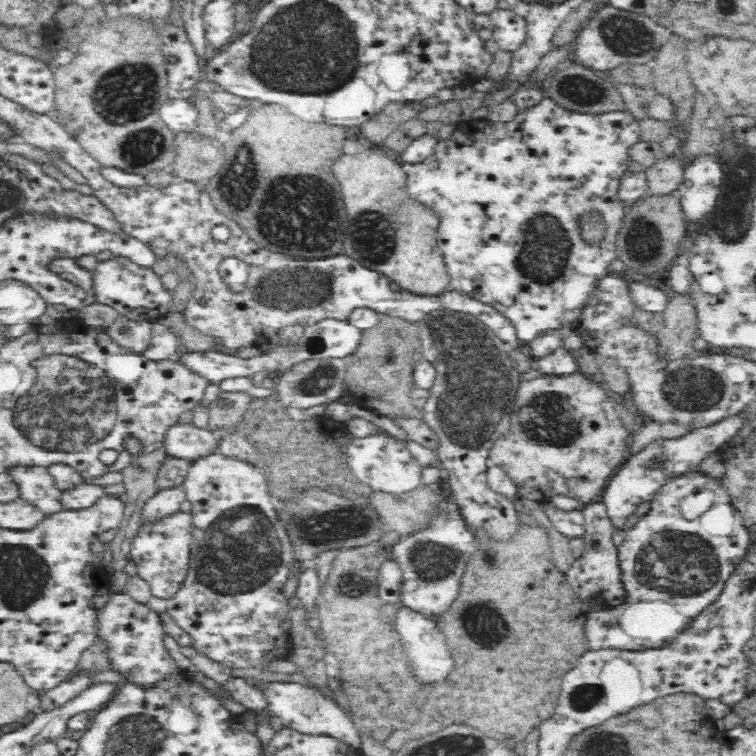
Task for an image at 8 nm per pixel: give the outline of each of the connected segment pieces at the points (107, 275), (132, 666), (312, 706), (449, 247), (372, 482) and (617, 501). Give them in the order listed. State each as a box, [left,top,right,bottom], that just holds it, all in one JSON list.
[[93,255,174,321],[99,595,179,684],[246,679,360,750],[404,97,642,344],[345,434,425,494],[603,417,740,530]]

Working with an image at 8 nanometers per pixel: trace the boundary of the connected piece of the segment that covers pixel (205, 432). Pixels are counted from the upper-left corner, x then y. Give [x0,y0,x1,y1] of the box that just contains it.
[164,423,222,464]

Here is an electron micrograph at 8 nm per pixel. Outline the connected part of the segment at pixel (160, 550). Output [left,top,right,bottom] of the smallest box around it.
[131,512,193,601]

